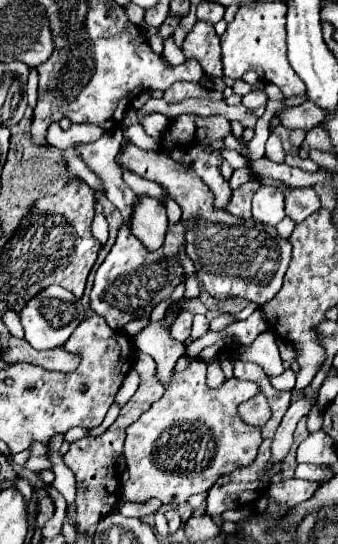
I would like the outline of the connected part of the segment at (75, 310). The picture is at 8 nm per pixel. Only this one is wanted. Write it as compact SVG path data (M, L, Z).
M48 285L46 289L42 289L42 293L38 293L38 297L30 299L20 311L20 321L26 331L24 339L38 351L62 347L82 319L84 319L82 301L76 299L68 289L62 289L60 285Z

